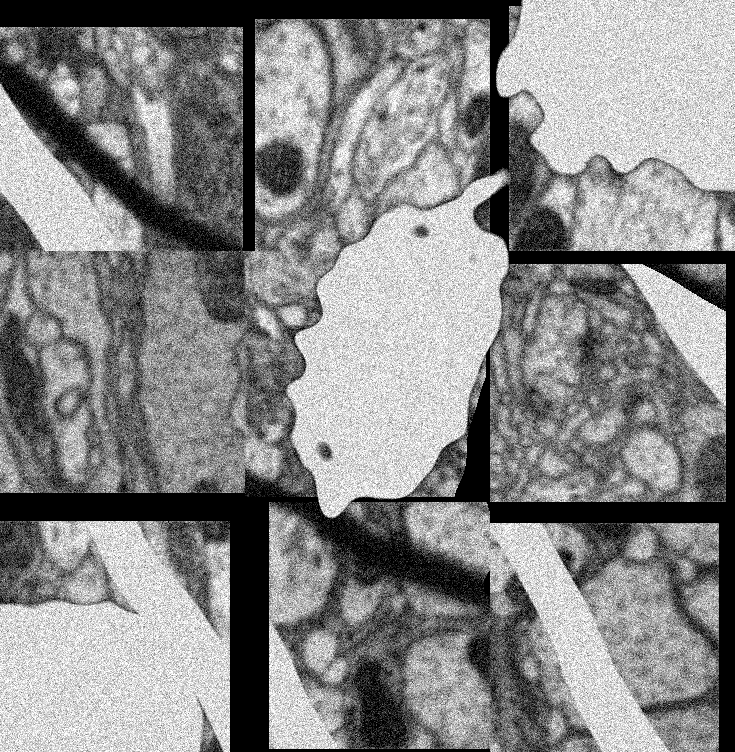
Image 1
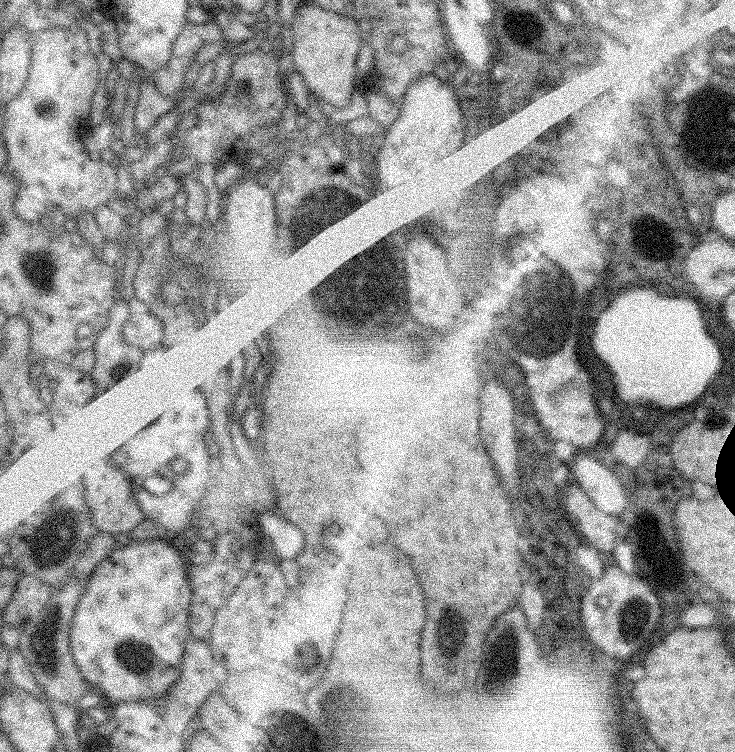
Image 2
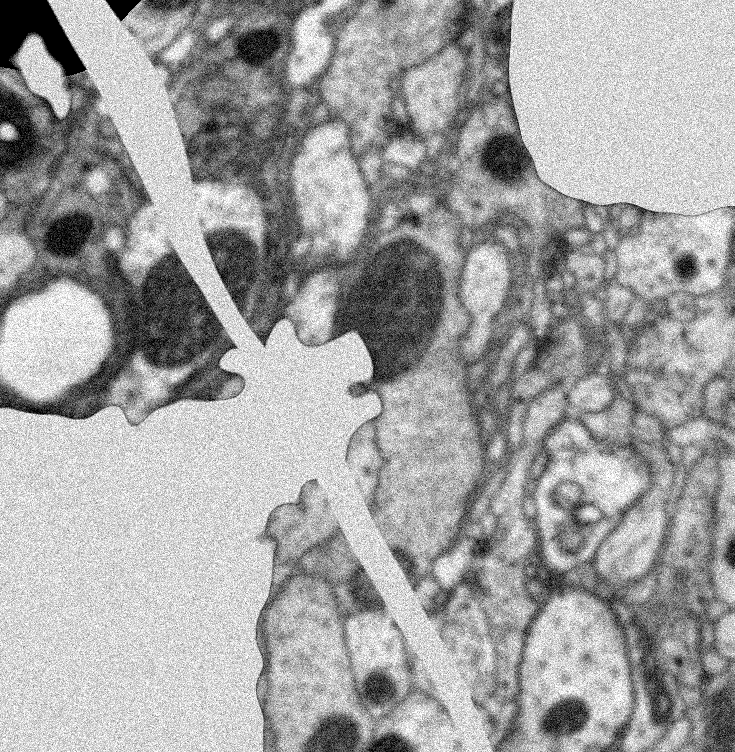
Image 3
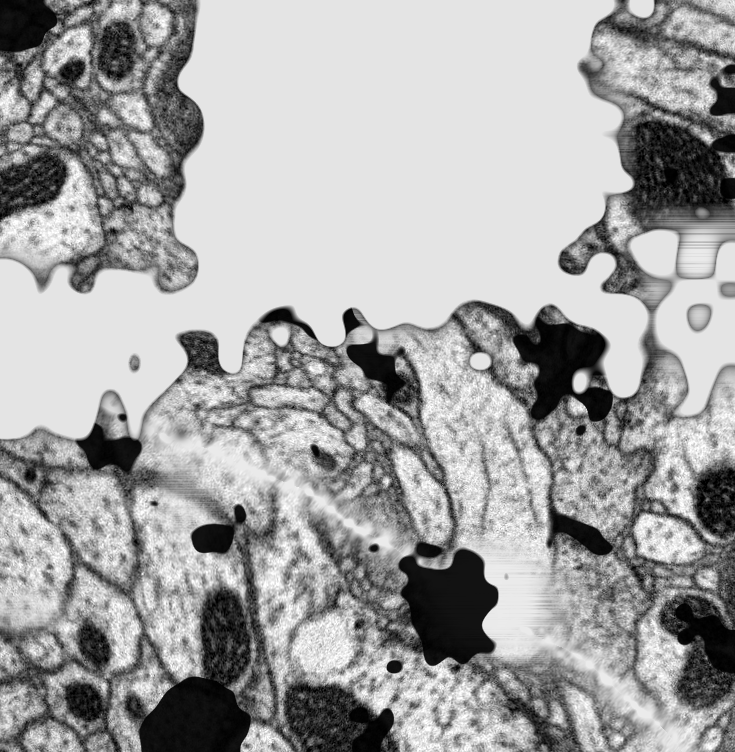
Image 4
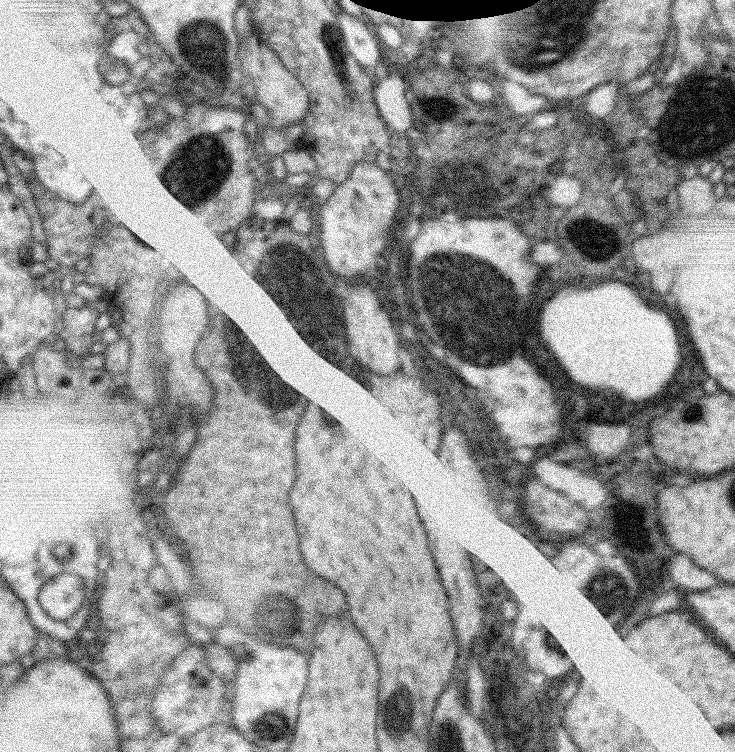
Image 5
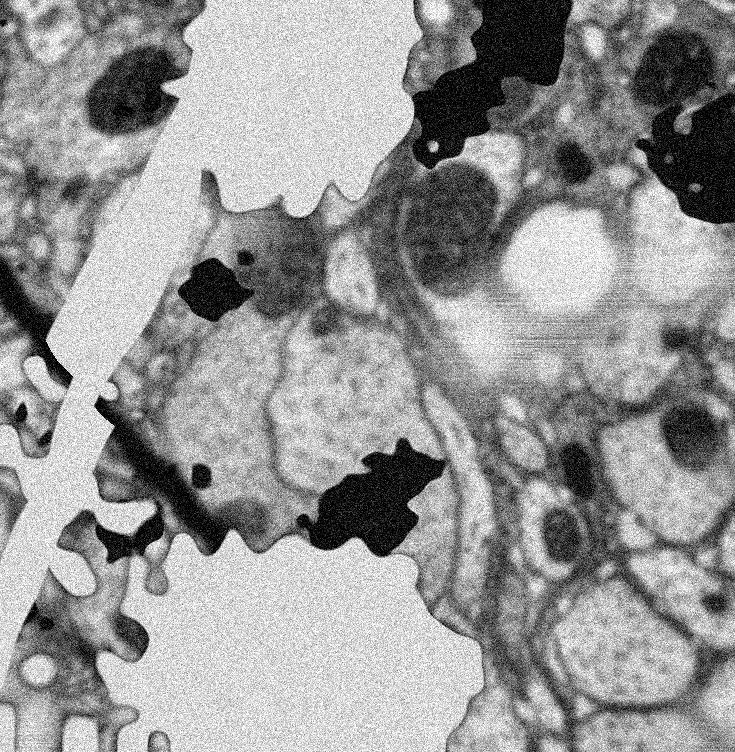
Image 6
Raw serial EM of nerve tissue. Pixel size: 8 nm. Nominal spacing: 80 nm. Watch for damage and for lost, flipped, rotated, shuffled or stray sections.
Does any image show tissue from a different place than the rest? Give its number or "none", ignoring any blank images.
4

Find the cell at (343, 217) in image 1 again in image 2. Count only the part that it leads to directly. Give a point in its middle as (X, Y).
(218, 719)

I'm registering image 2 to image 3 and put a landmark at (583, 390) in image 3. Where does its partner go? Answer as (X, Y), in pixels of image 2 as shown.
(147, 327)

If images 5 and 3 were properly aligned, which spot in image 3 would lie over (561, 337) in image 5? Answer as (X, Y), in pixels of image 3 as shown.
(102, 334)

